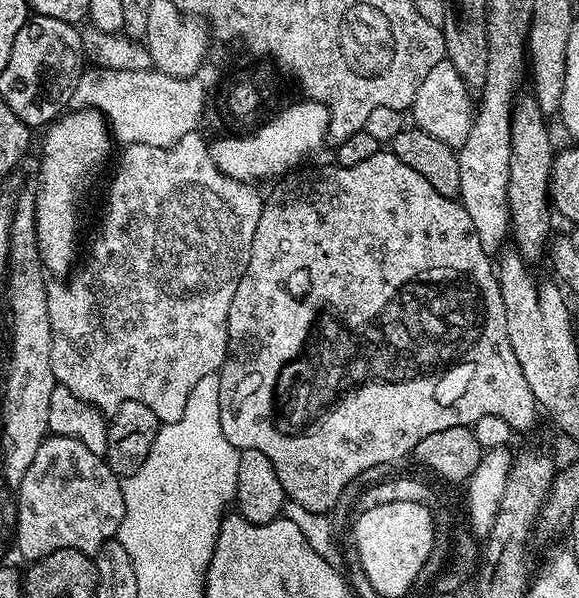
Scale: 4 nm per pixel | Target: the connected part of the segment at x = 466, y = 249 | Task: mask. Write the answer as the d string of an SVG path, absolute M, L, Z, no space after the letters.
M389 151L374 153L371 158L365 159L365 163L357 163L357 167L341 167L334 163L328 163L324 169L307 169L304 173L292 172L284 176L283 181L270 194L266 194L261 219L257 219L257 232L253 234L253 251L249 255L249 267L245 267L245 275L241 275L241 283L237 283L237 291L233 294L233 303L229 303L229 319L227 320L227 357L223 360L223 368L219 370L219 382L221 383L221 431L225 431L225 439L233 443L237 450L252 449L261 451L269 458L269 463L277 470L277 479L281 479L281 487L286 491L288 498L295 501L305 511L314 513L330 514L331 508L339 505L339 496L345 491L345 487L361 471L369 471L369 467L377 467L377 463L399 463L403 456L414 454L415 448L421 439L436 434L437 431L446 431L448 427L472 427L485 415L495 415L505 419L509 427L516 434L523 433L535 425L535 420L541 417L541 410L535 404L533 391L529 391L529 383L525 383L525 371L521 371L521 363L517 363L517 355L513 355L513 343L509 343L509 331L507 330L507 312L505 303L501 299L501 287L497 276L496 266L492 258L481 247L481 239L477 239L477 231L473 227L473 219L469 219L469 211L465 211L462 201L454 197L437 195L433 186L413 171L397 155Z

